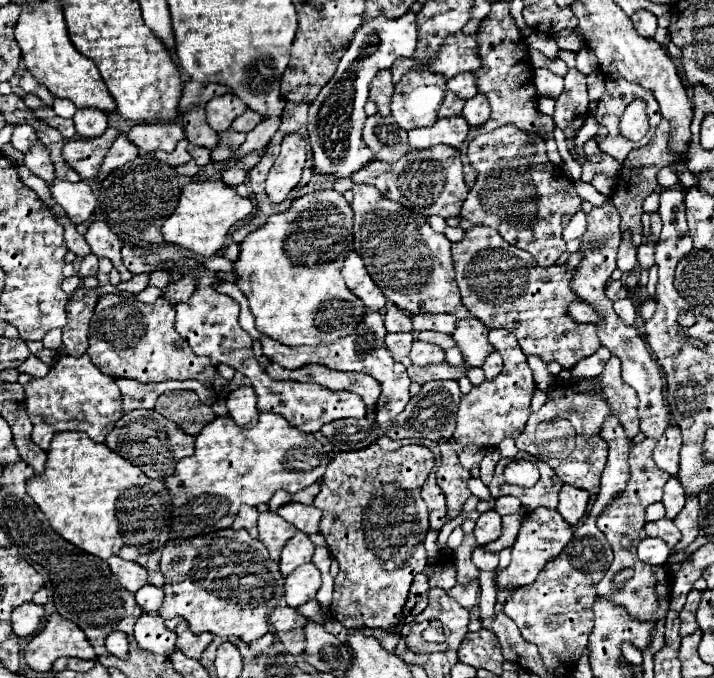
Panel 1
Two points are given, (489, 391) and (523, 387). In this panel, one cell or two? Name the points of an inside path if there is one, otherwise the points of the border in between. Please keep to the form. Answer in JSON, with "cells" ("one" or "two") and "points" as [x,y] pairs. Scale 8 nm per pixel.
{"cells":"one","points":[[493,400],[507,400],[528,389]]}

